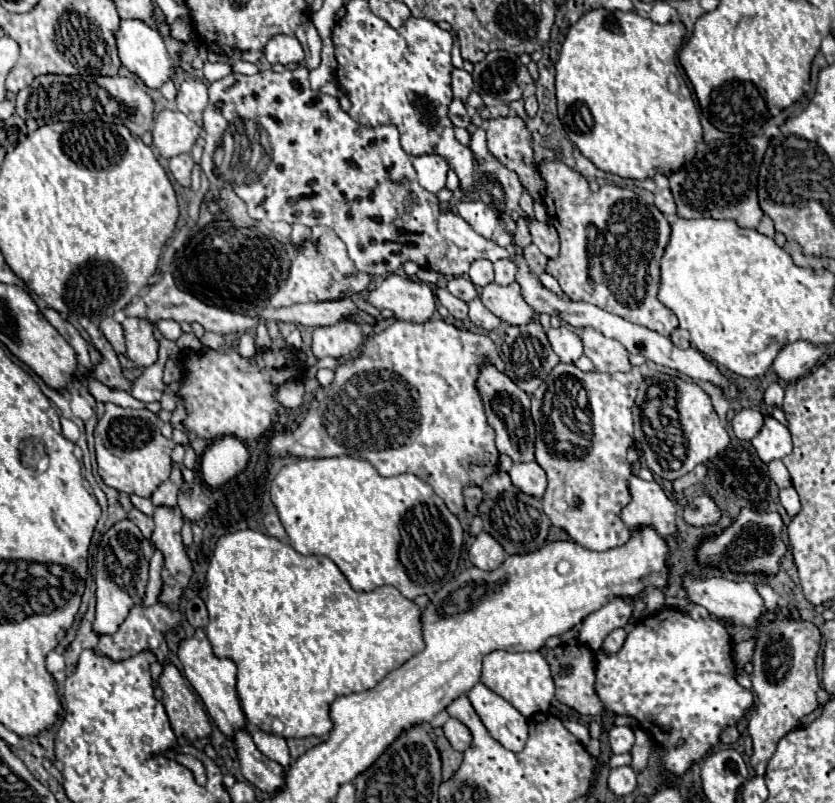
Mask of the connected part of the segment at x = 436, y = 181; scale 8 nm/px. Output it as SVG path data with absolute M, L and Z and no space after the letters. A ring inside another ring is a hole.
M424 154L418 158L412 158L414 168L418 172L418 182L430 190L430 192L438 192L440 188L444 188L446 184L446 160L438 158L438 154Z

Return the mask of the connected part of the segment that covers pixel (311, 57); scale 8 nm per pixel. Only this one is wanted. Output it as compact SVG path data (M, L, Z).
M310 20L304 22L304 24L298 28L296 38L300 40L300 44L302 44L304 52L306 52L306 60L304 60L304 62L306 62L308 70L318 68L318 66L320 66L320 50L322 50L322 42L320 42L320 36L318 36L314 24L312 24Z

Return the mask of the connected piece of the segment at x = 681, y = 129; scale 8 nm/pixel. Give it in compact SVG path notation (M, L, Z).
M606 8L586 12L570 26L556 62L558 118L562 120L568 138L600 170L622 178L646 180L660 172L672 174L694 158L704 130L692 92L686 84L680 86L678 94L668 90L668 76L678 74L676 52L682 46L684 32L686 28L682 22L668 22L662 26L636 12L610 12Z

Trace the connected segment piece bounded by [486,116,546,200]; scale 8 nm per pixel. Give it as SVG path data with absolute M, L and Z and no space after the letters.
M508 116L508 118L496 118L488 120L488 148L490 152L510 170L514 170L524 186L524 190L530 192L534 200L542 200L546 196L546 182L542 182L542 176L534 162L534 150L532 150L532 132L526 126L526 122L520 116Z

